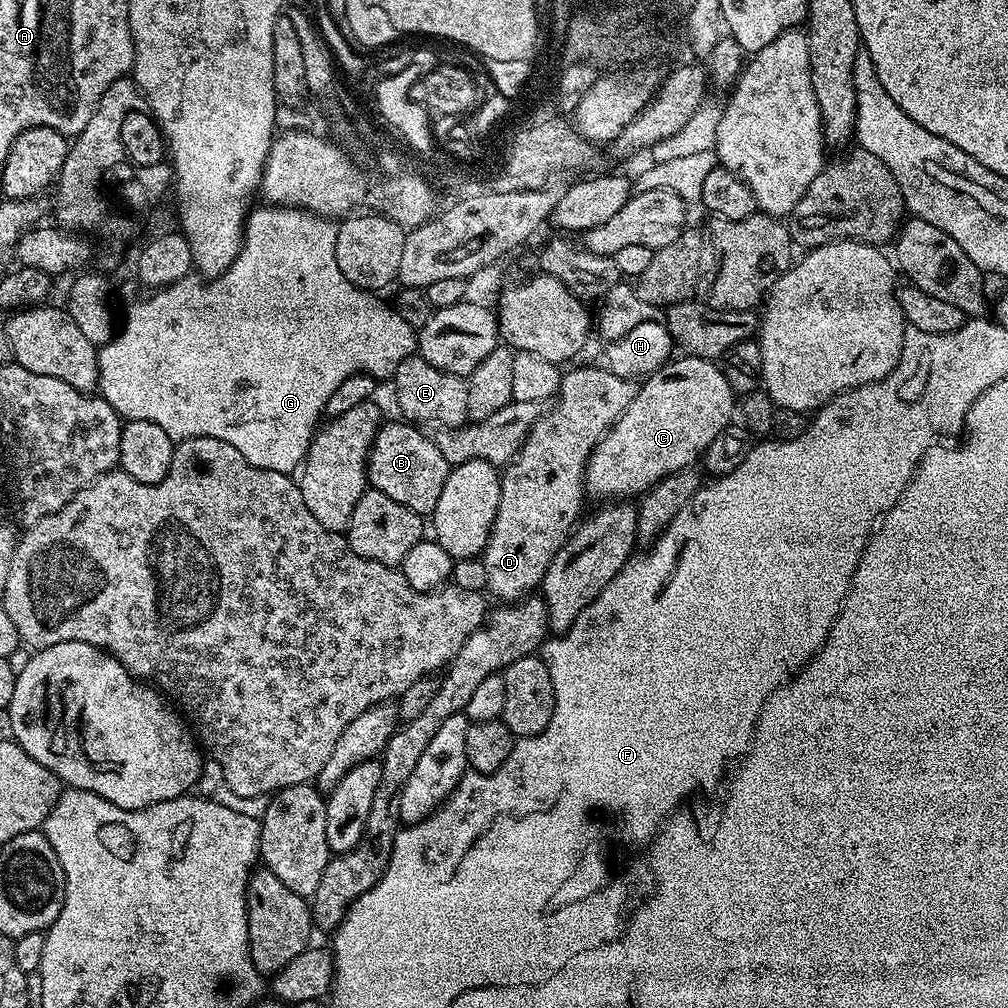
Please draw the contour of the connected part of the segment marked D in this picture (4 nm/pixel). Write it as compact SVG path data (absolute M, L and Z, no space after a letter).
M607 366L601 368L576 368L573 372L565 371L560 377L560 391L558 399L551 405L552 409L545 411L538 418L538 422L534 422L534 426L529 430L528 437L524 439L524 445L518 450L518 454L513 458L511 464L503 469L500 477L500 485L502 486L502 498L498 502L498 510L494 518L494 526L490 530L490 538L486 542L482 553L482 561L486 568L487 591L497 596L500 602L519 602L535 593L537 589L544 583L544 575L550 566L550 562L554 558L554 554L558 554L558 550L562 550L562 546L568 541L572 535L578 521L581 519L582 511L580 507L586 501L586 489L584 486L584 467L588 465L590 454L594 450L594 446L598 446L598 442L612 429L612 424L626 410L626 406L630 406L630 402L636 396L637 385L631 379L619 377L614 374Z

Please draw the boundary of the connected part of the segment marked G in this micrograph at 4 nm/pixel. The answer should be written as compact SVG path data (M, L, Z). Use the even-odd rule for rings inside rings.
M253 207L249 211L238 258L234 258L232 265L222 275L205 278L199 274L189 274L170 286L149 291L144 294L148 296L134 301L129 306L128 313L122 316L122 323L110 343L99 349L98 392L125 421L154 422L154 426L162 426L162 430L166 430L166 434L170 434L174 442L189 440L195 436L218 438L222 442L230 442L230 446L234 446L234 450L238 450L238 454L242 454L246 462L262 470L278 470L292 474L304 463L304 456L312 445L314 429L321 423L330 394L356 373L372 376L377 382L383 382L387 376L388 379L395 377L401 362L417 351L418 332L406 322L402 322L402 318L389 301L387 304L386 301L379 300L379 295L356 288L342 276L335 258L337 225L331 219L315 216L313 212L302 208L263 207Z

